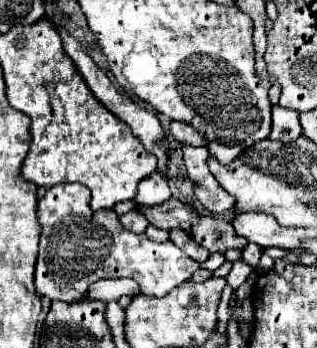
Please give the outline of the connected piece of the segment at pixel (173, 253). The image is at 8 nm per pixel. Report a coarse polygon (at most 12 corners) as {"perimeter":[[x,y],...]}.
{"perimeter":[[84,184],[38,202],[36,292],[78,302],[102,278],[164,296],[200,264],[90,208]]}

